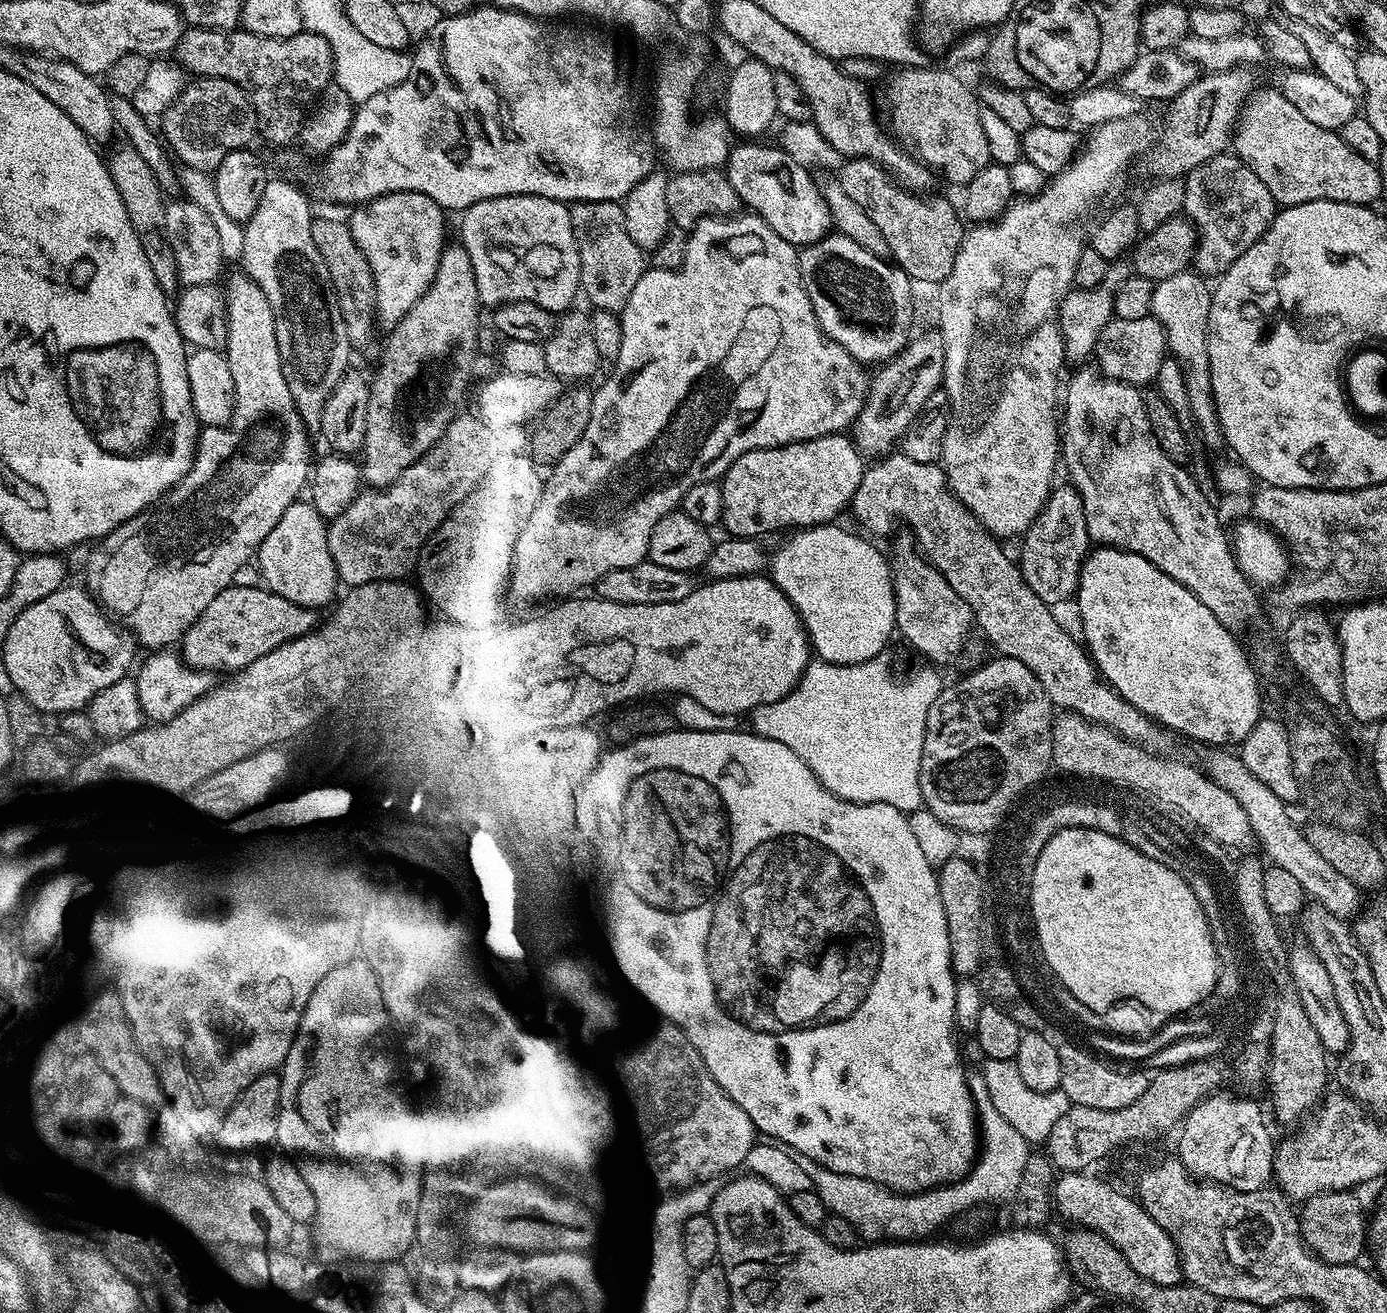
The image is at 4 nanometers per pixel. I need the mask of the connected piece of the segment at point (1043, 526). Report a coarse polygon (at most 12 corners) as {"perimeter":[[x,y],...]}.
{"perimeter":[[1053,487],[1023,537],[1020,573],[1049,606],[1071,601],[1090,551],[1084,502]]}

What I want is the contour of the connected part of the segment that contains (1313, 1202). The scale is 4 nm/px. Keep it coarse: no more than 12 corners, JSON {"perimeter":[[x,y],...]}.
{"perimeter":[[1352,1190],[1303,1201],[1300,1234],[1328,1264],[1355,1264],[1366,1216]]}

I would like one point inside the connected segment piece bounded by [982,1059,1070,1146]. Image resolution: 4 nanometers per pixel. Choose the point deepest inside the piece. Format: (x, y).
(1033, 1114)

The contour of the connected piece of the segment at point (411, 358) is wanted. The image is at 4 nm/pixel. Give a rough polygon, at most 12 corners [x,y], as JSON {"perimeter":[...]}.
{"perimeter":[[470,254],[387,333],[362,480],[387,486],[443,436],[480,336]]}

